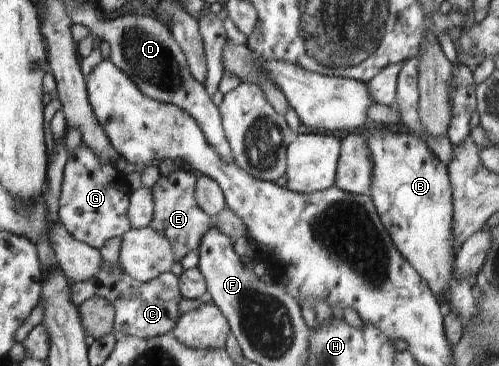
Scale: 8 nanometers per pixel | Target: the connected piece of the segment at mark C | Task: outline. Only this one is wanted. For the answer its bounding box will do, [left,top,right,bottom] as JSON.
[70,262,182,339]

